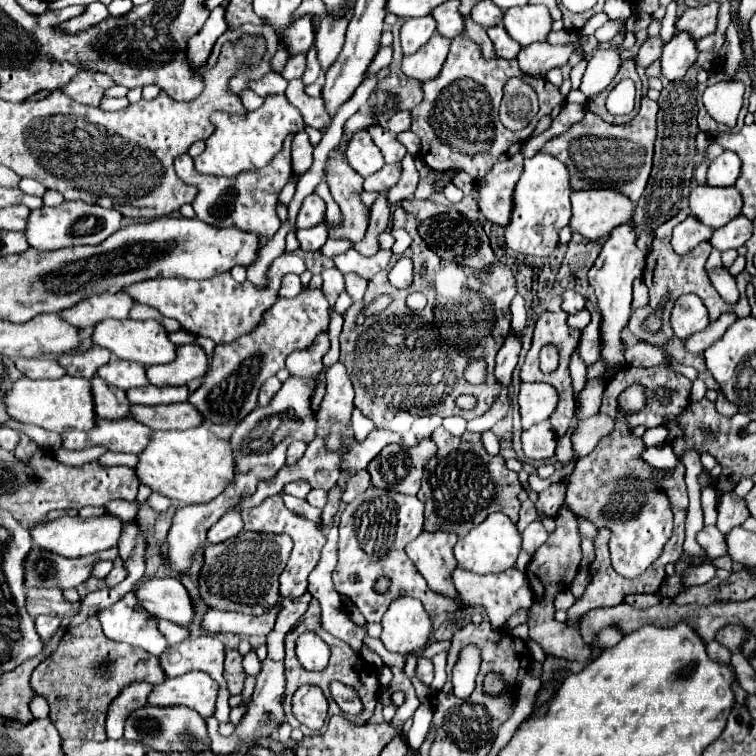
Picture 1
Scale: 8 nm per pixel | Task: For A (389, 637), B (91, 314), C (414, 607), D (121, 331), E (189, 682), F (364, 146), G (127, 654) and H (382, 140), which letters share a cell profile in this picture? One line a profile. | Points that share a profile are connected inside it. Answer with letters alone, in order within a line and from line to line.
A C
B
D
E
F
G
H

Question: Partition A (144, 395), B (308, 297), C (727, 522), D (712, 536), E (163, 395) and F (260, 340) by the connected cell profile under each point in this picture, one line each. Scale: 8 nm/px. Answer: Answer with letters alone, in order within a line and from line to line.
A E
B F
C
D

